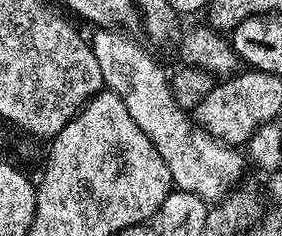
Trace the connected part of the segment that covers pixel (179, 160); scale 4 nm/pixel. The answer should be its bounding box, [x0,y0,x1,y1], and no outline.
[89,28,244,202]

